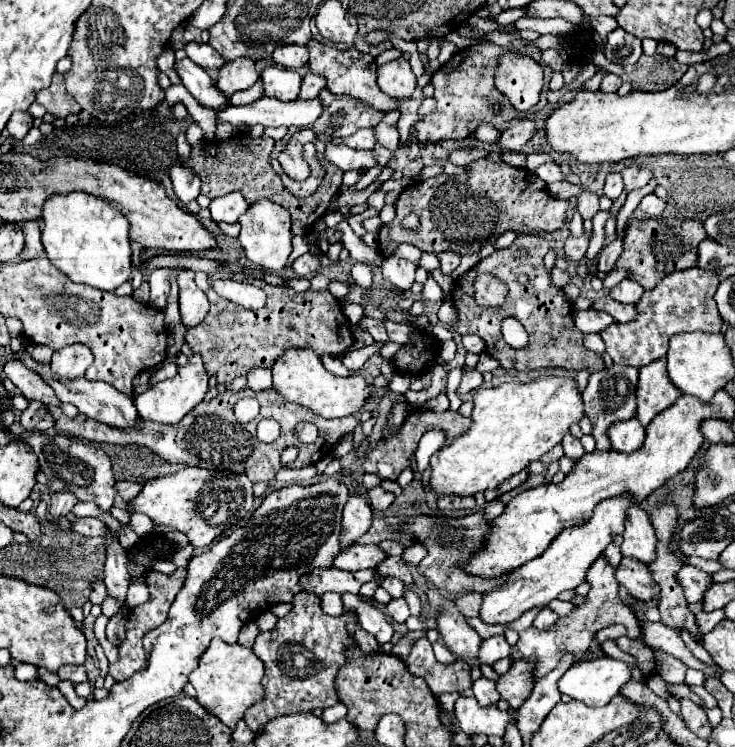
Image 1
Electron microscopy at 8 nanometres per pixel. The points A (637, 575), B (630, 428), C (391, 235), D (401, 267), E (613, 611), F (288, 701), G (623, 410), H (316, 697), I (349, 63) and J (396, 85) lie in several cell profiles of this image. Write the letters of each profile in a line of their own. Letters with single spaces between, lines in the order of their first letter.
A
B
C
D
E
F H
G
I
J

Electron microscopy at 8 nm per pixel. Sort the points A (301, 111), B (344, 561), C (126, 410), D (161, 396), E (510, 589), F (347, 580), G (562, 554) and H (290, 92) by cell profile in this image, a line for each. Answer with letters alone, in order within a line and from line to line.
A
B
C
D
E G
F
H

